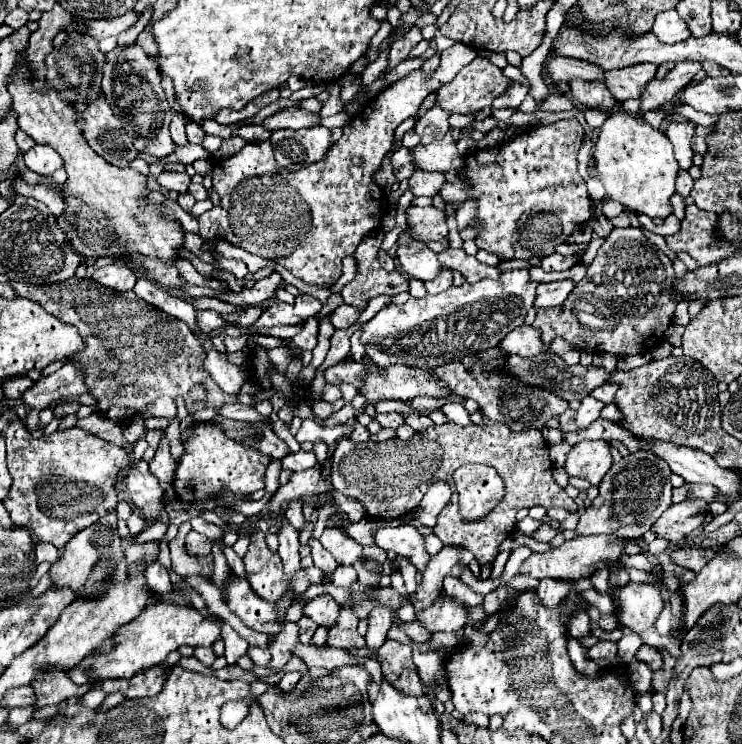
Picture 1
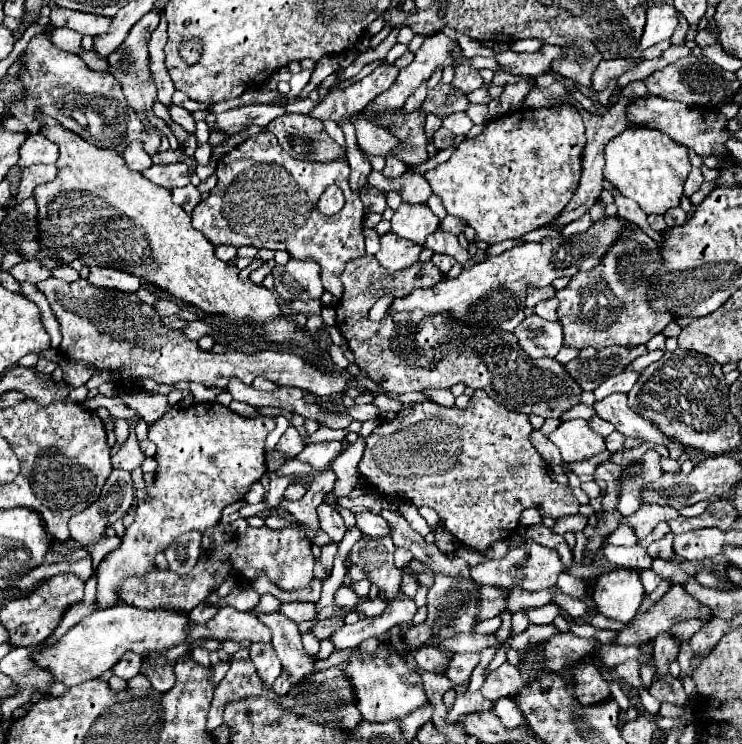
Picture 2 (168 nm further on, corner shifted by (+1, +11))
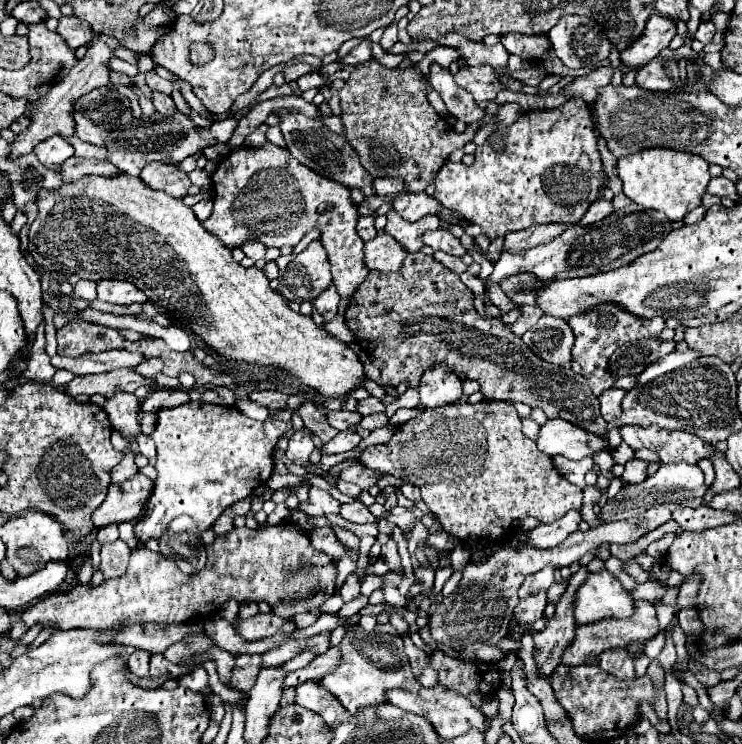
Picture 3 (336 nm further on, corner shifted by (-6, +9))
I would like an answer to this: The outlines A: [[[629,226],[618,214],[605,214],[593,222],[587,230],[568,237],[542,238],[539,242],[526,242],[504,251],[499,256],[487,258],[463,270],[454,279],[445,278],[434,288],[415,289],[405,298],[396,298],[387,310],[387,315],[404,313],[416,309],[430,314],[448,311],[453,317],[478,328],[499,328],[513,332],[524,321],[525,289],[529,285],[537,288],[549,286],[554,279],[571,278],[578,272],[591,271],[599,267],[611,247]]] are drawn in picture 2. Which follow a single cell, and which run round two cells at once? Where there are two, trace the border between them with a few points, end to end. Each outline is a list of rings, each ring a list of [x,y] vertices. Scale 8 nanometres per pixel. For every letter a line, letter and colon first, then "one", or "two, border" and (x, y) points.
A: one

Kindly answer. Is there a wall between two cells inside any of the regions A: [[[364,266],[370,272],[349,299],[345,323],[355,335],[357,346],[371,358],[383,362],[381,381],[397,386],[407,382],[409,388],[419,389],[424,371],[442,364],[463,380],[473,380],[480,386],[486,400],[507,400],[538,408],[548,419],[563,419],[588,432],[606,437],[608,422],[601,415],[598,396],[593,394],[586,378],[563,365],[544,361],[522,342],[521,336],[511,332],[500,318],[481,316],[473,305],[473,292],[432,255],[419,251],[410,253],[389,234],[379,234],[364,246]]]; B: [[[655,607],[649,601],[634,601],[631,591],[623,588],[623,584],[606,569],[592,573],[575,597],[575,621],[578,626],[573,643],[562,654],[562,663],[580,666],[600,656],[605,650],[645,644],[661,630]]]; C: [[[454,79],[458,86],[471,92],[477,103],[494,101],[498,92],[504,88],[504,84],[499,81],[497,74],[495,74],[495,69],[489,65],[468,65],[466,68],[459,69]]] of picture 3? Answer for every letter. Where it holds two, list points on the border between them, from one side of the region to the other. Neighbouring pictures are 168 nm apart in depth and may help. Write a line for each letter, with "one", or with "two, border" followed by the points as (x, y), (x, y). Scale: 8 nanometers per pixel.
A: two, border (409, 252), (401, 267), (395, 271), (370, 270)
B: two, border (635, 601), (635, 610), (629, 617), (623, 619), (607, 617), (592, 623), (578, 625)
C: one

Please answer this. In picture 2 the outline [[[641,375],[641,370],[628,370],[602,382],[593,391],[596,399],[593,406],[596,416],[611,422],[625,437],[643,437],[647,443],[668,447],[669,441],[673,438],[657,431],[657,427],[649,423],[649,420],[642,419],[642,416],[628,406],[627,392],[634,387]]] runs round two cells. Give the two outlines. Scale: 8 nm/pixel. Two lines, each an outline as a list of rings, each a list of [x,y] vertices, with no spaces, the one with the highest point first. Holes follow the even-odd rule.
[[[628,370],[621,372],[617,376],[610,377],[608,381],[602,382],[602,384],[600,384],[600,386],[593,391],[596,401],[604,399],[605,396],[608,396],[612,393],[629,392],[632,387],[634,387],[634,383],[640,379],[641,375],[641,370]]]
[[[612,393],[596,401],[593,407],[598,418],[611,422],[625,437],[643,437],[647,443],[665,447],[673,439],[657,431],[657,427],[649,423],[649,420],[642,419],[642,416],[632,411],[627,403],[627,393]]]

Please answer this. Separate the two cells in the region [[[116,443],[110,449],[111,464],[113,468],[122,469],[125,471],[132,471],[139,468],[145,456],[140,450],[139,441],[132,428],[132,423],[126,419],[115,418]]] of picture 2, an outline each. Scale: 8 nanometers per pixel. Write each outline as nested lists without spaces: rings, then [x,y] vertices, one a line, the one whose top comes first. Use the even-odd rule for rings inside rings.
[[[115,418],[115,429],[114,433],[116,435],[116,443],[110,449],[116,451],[120,449],[120,446],[128,439],[128,434],[132,429],[132,423],[126,419],[116,419]]]
[[[132,428],[128,434],[128,439],[120,446],[119,450],[114,450],[111,453],[111,464],[113,468],[132,471],[139,468],[145,456],[140,450],[139,441]]]

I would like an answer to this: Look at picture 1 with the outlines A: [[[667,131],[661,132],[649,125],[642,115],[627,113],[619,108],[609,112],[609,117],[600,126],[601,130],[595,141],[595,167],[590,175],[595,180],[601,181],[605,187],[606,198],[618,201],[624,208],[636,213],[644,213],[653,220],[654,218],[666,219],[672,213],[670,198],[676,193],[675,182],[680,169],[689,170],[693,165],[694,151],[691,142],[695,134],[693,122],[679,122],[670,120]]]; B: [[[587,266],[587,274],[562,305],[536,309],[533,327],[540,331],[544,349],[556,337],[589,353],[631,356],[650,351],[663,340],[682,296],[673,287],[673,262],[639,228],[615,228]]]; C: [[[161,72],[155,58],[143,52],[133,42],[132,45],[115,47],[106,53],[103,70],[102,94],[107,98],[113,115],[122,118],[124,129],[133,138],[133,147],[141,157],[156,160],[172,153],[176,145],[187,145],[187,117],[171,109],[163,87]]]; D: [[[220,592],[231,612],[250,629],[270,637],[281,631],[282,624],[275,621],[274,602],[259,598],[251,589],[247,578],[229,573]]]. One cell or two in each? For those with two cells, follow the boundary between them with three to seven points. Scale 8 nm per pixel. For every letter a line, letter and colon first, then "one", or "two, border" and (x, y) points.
A: two, border (664, 134), (673, 147), (673, 155), (680, 168)
B: one
C: two, border (177, 111), (172, 116), (169, 124), (170, 136), (175, 145)
D: one

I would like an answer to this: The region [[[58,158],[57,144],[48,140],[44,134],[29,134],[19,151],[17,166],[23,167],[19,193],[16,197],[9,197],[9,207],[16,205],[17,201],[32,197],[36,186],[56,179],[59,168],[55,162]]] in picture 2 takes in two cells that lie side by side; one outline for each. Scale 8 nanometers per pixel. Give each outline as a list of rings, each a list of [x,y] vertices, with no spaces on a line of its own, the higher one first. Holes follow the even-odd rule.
[[[29,134],[19,151],[17,166],[52,165],[59,158],[57,144],[48,140],[44,134]]]
[[[56,164],[52,165],[33,165],[23,167],[22,178],[20,179],[19,193],[16,197],[9,197],[9,207],[16,205],[17,201],[23,201],[32,197],[33,189],[45,182],[51,182],[57,178],[59,172]]]

